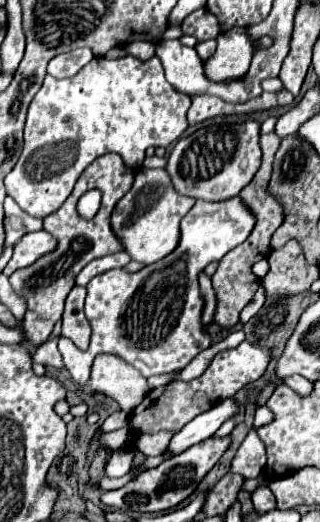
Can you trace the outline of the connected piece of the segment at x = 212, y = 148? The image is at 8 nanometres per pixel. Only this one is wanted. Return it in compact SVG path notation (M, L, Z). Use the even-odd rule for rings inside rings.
M248 119L234 125L202 127L192 135L182 137L170 151L166 171L170 173L178 193L194 199L224 201L238 195L252 181L260 161L260 123Z

